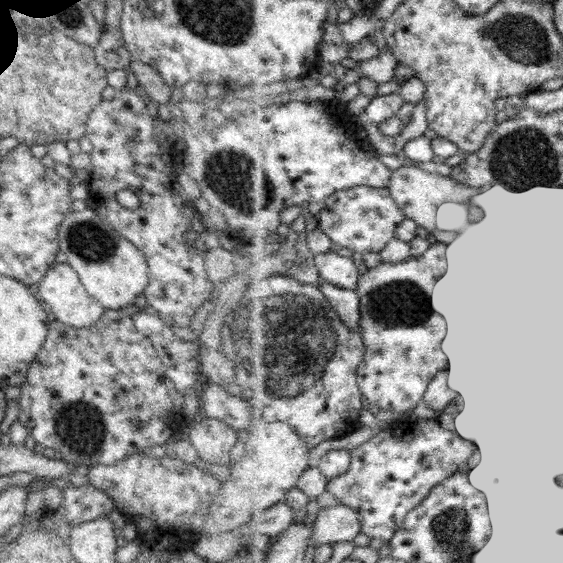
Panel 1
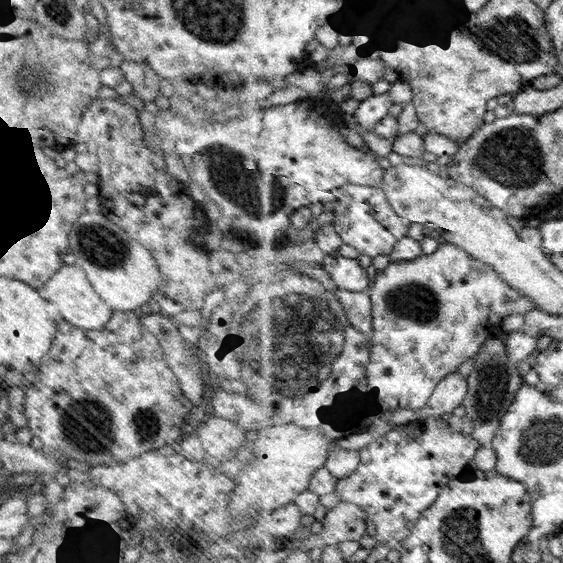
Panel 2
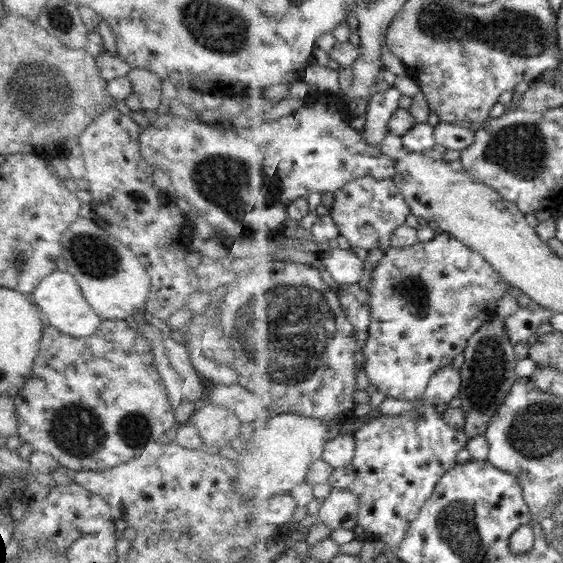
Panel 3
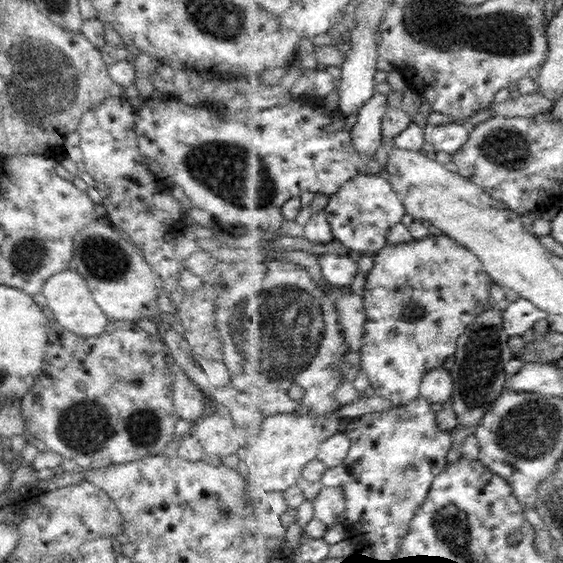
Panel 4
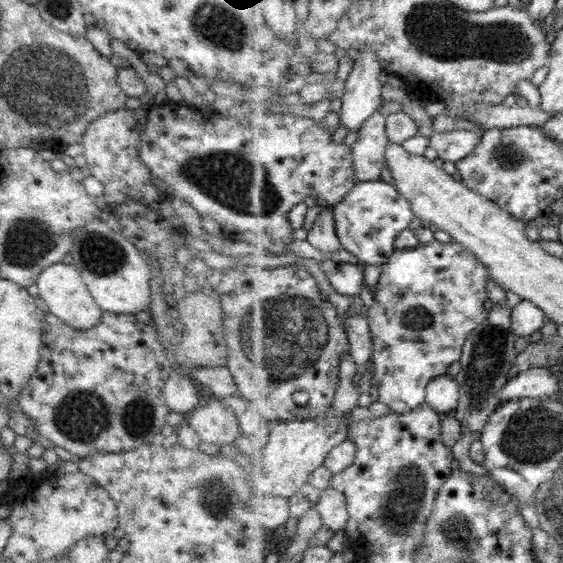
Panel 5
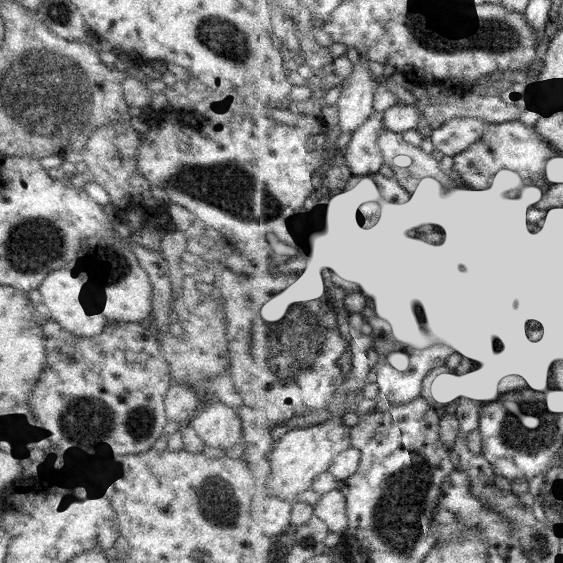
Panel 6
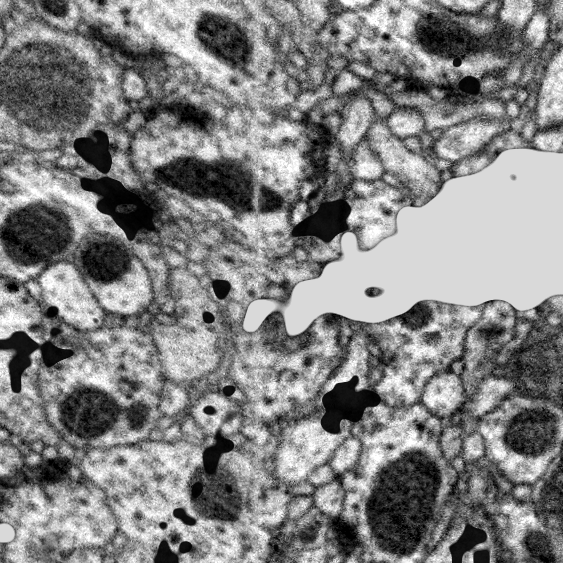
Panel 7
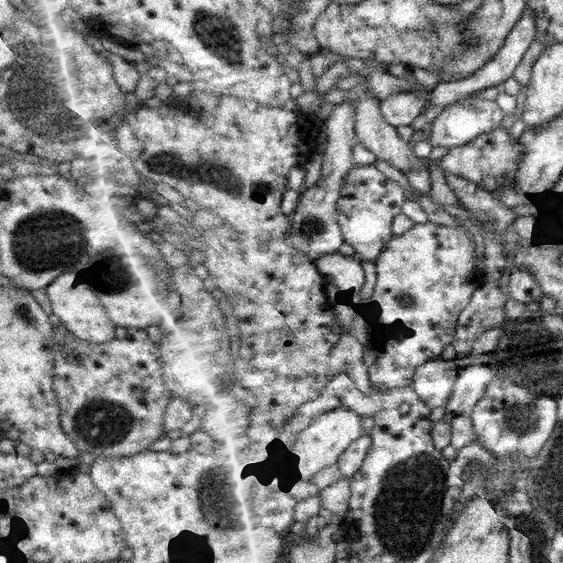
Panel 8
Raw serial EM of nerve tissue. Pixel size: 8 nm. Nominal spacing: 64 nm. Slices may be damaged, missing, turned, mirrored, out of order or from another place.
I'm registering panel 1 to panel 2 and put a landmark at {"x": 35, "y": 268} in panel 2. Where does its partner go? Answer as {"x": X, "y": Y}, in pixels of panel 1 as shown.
{"x": 27, "y": 267}

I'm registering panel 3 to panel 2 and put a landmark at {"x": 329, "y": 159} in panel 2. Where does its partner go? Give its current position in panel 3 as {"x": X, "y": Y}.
{"x": 340, "y": 152}

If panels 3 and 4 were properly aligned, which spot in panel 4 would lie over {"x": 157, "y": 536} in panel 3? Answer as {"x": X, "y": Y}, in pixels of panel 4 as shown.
{"x": 159, "y": 551}

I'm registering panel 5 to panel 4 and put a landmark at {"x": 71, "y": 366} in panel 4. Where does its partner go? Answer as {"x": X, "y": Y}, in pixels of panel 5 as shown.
{"x": 66, "y": 359}

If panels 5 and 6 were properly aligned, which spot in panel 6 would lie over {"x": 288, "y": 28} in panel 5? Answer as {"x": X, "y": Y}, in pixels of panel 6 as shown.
{"x": 286, "y": 21}

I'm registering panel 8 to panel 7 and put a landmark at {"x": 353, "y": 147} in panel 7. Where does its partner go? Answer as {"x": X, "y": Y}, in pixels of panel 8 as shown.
{"x": 344, "y": 136}

